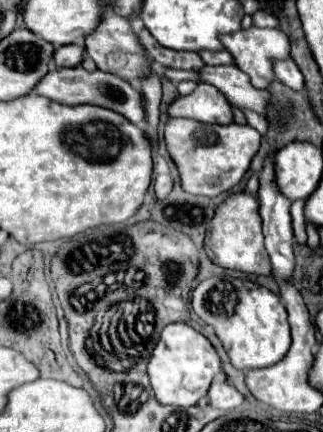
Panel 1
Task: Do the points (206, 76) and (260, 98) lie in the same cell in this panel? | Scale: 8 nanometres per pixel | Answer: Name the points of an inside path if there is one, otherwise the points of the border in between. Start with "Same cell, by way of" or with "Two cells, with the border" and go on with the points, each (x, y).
Same cell, by way of (232, 92)

